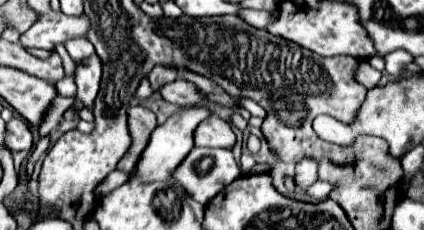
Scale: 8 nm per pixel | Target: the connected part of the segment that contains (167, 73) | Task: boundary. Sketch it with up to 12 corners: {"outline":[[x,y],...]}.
{"outline":[[151,70],[149,78],[153,92],[177,80],[177,70]]}

